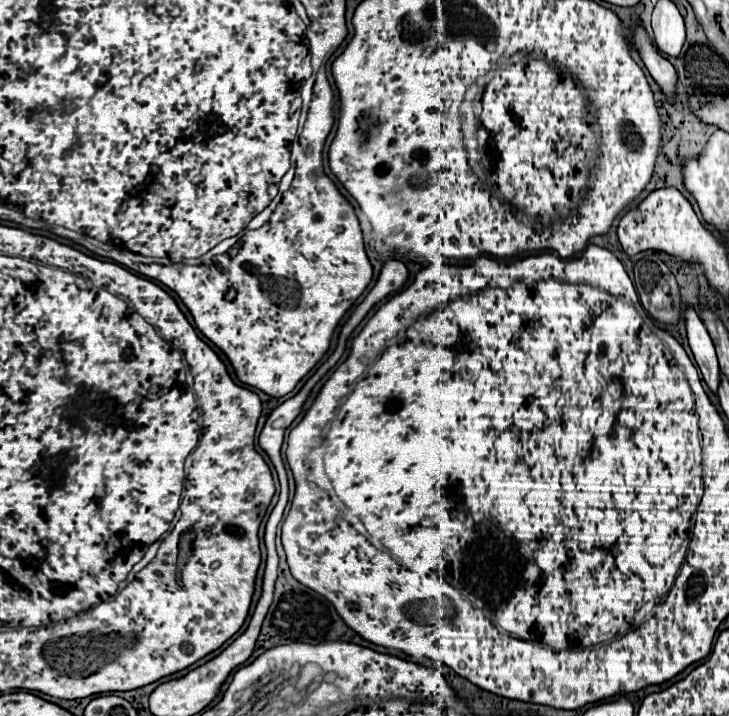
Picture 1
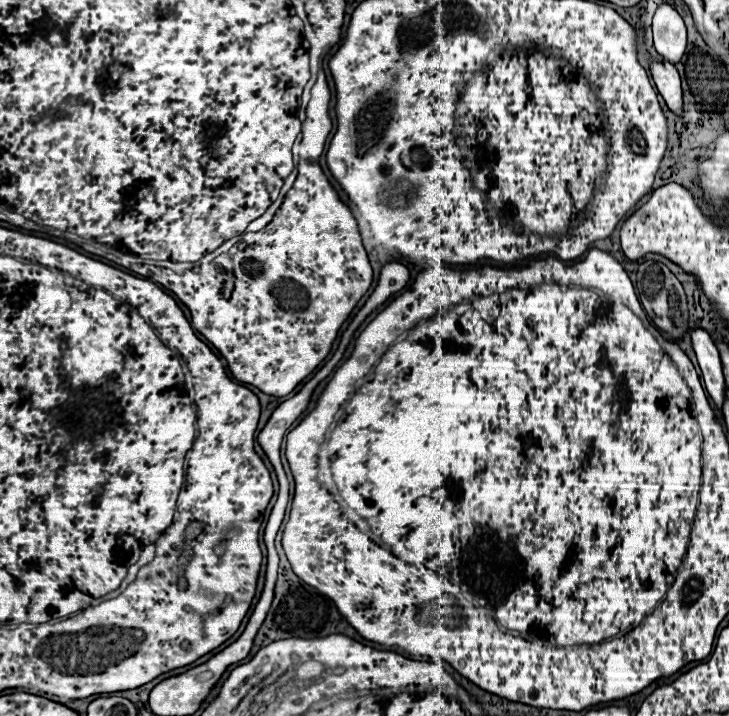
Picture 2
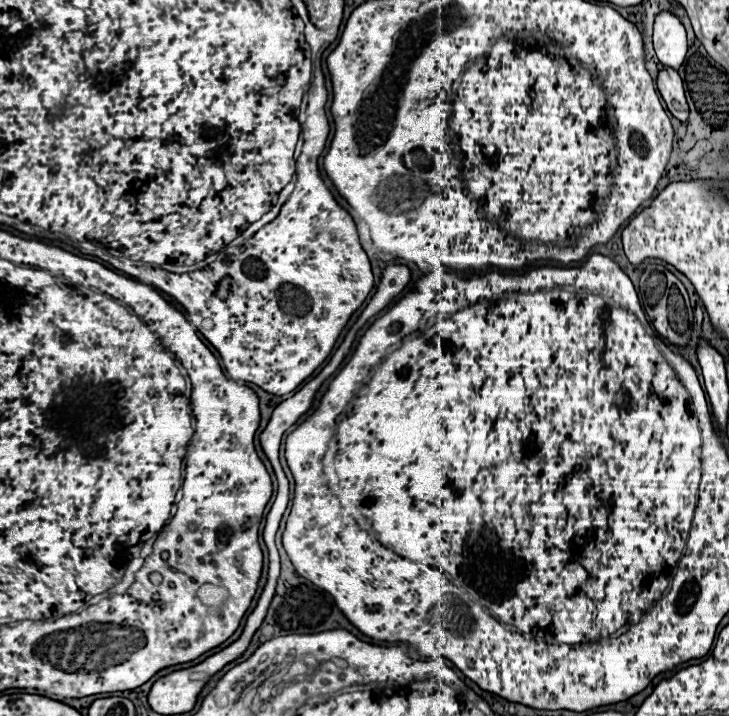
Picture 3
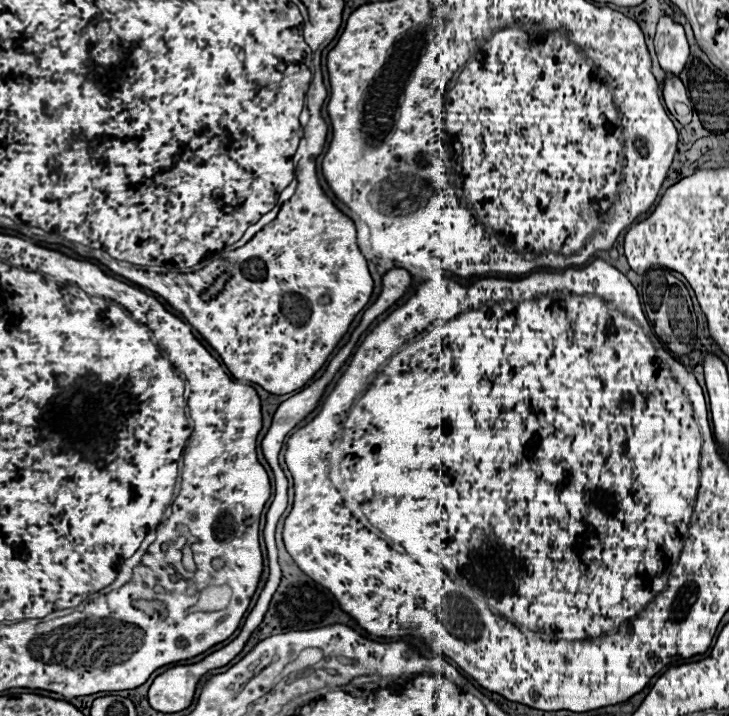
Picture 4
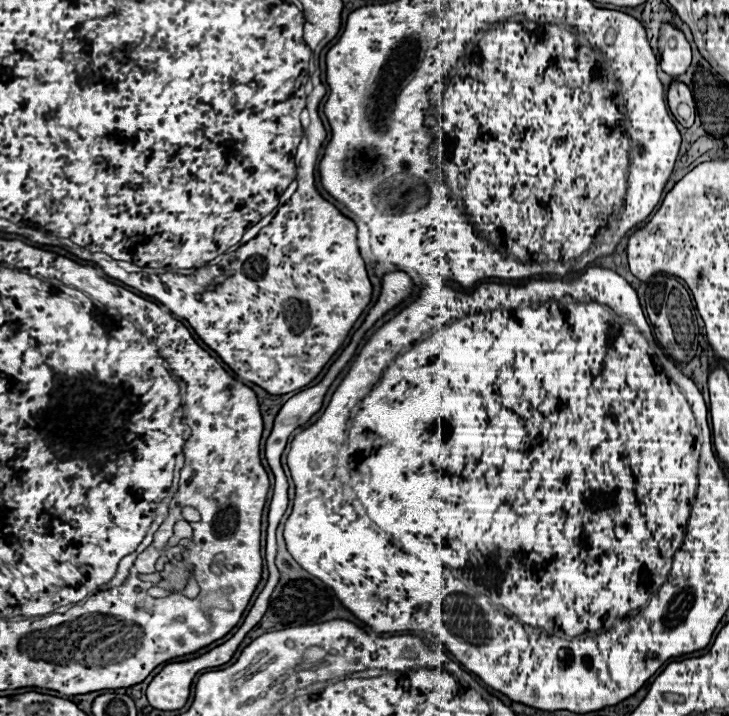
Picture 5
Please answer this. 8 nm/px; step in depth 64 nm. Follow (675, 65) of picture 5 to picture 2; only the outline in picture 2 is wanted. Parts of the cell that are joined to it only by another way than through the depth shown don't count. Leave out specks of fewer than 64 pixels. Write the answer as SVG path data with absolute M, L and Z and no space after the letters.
M662 4L652 22L654 30L654 48L664 62L678 64L686 52L686 26L682 16L672 6Z

